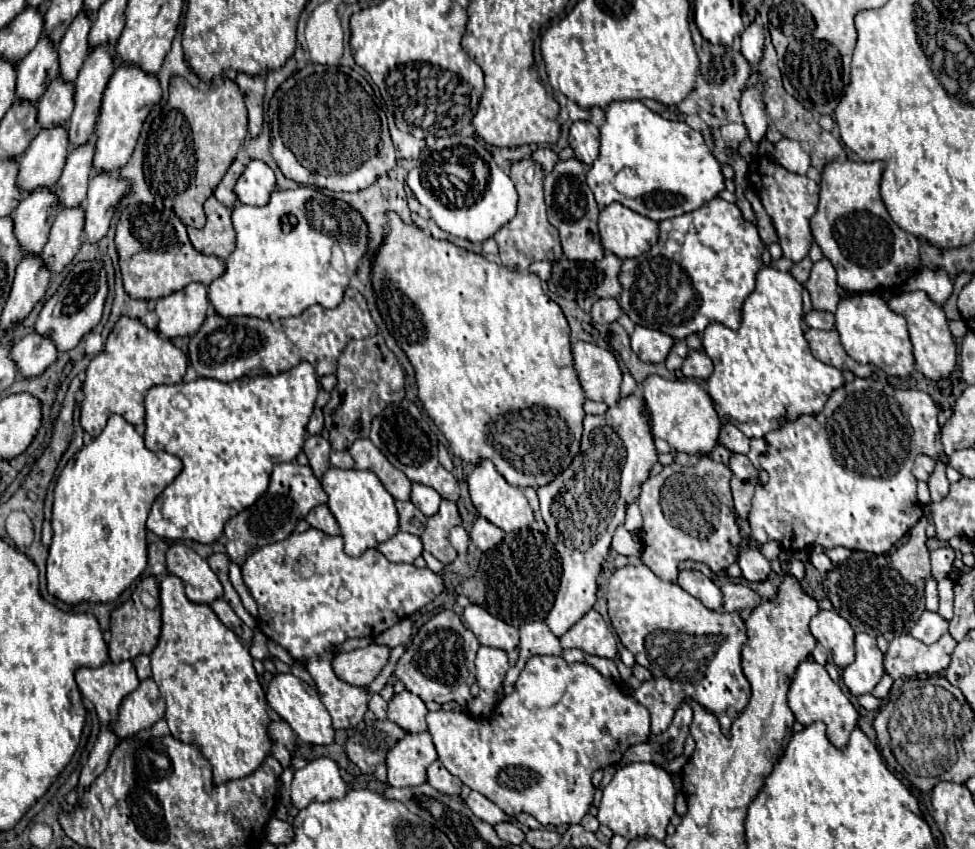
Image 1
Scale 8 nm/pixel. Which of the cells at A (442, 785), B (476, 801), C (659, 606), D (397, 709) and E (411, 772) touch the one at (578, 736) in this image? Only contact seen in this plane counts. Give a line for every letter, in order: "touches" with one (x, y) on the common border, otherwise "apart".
A: touches (450, 772)
B: touches (492, 801)
C: touches (647, 712)
D: touches (426, 721)
E: touches (433, 744)

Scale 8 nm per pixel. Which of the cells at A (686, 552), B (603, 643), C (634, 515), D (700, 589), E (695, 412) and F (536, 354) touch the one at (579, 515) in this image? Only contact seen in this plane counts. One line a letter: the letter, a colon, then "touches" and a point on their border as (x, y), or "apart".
A: touches (640, 488)
B: touches (574, 622)
C: touches (625, 510)
D: apart
E: touches (647, 414)
F: touches (573, 457)

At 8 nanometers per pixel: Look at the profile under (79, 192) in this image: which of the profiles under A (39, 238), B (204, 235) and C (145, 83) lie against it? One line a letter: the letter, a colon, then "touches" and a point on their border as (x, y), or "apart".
A: touches (57, 197)
B: apart
C: touches (94, 154)

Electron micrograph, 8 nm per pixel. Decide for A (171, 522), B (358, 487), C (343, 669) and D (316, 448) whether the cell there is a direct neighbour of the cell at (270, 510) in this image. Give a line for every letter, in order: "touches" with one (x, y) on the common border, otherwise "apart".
A: touches (258, 498)
B: touches (324, 491)
C: apart
D: touches (313, 472)

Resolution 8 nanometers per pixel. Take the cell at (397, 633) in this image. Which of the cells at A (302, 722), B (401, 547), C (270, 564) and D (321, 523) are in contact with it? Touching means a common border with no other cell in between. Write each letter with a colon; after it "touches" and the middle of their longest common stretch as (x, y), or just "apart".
A: apart
B: apart
C: touches (391, 626)
D: apart

